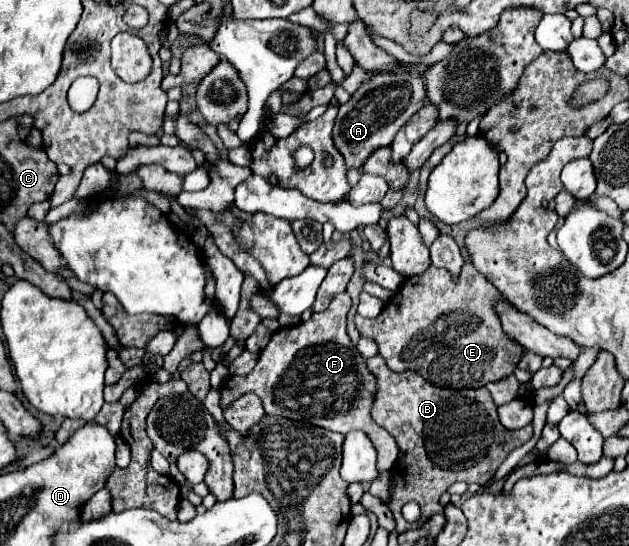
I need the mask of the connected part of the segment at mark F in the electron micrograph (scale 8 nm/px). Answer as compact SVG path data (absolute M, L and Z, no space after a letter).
M339 293L325 311L313 313L309 321L275 331L269 345L259 353L257 365L251 373L229 375L225 379L219 405L221 409L227 409L241 395L255 393L263 401L267 415L307 421L343 435L349 431L363 431L377 449L379 471L391 469L397 461L399 447L395 437L371 419L369 407L375 393L375 377L367 371L361 353L349 341L345 331L349 307L349 295Z

